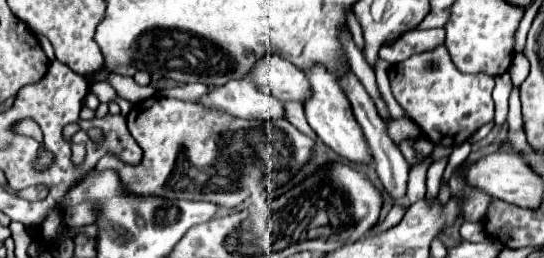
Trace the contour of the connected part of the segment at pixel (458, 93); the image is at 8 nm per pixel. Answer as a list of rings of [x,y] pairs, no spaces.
[[[445,47],[413,55],[389,67],[391,91],[403,107],[405,117],[419,125],[421,133],[435,145],[457,147],[471,139],[471,135],[493,119],[493,77],[477,73],[465,75],[457,71]]]

